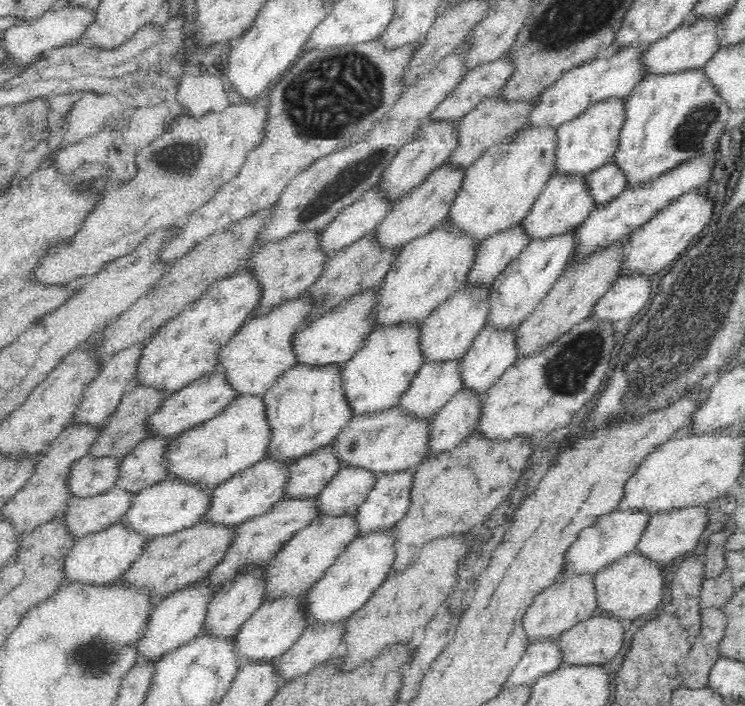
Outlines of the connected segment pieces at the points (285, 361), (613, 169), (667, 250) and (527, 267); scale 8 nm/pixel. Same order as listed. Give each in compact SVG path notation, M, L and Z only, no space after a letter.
M303 295L265 316L248 318L228 344L220 348L216 370L222 372L223 379L235 394L262 397L290 368L298 365L291 349L292 337L303 326L311 308L312 301Z
M613 162L585 175L584 179L589 197L596 207L610 202L625 190L624 175Z
M692 192L681 194L668 206L661 208L650 220L635 228L624 240L617 278L626 276L654 276L662 268L670 267L688 243L707 226L712 214L711 200Z
M573 231L562 236L529 242L488 286L487 304L490 310L486 316L486 330L513 332L526 320L567 268L573 246Z

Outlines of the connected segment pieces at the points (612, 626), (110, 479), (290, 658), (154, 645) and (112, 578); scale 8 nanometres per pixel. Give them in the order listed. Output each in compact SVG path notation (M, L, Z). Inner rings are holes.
M597 614L577 622L570 630L561 632L555 639L561 652L561 664L564 667L598 666L608 664L618 652L621 652L623 634L627 628L620 619Z
M86 454L70 465L65 480L72 497L88 498L115 487L119 457L94 458Z
M345 621L326 626L308 624L299 639L273 660L277 678L284 682L310 672L339 652Z
M198 582L185 590L157 601L147 616L147 623L142 629L141 635L134 644L138 658L137 663L159 661L164 654L190 642L196 636L200 636L205 610L209 598L214 593L206 588L204 582Z
M121 523L112 524L106 530L73 541L72 548L62 562L62 585L104 586L114 583L140 554L146 542L148 539L127 530Z

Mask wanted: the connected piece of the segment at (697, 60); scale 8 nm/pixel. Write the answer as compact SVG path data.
M722 15L708 18L708 20L684 22L666 36L647 45L638 59L643 74L665 75L701 68L719 49L717 46L717 32L715 31L717 28L715 26L720 18L722 18Z

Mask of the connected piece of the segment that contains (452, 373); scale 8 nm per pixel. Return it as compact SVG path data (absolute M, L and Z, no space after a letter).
M459 359L444 363L425 362L408 388L402 393L397 407L410 418L428 421L458 390L462 390Z

